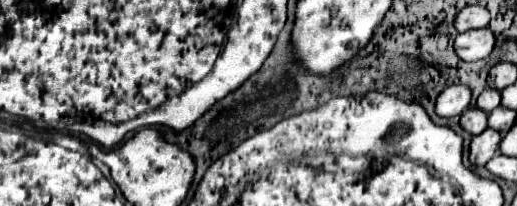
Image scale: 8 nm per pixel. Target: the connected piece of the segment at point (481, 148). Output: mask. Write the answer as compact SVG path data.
M487 128L479 136L473 136L471 152L469 152L471 164L473 166L485 166L497 154L499 142L501 142L501 134L495 132L493 128Z

